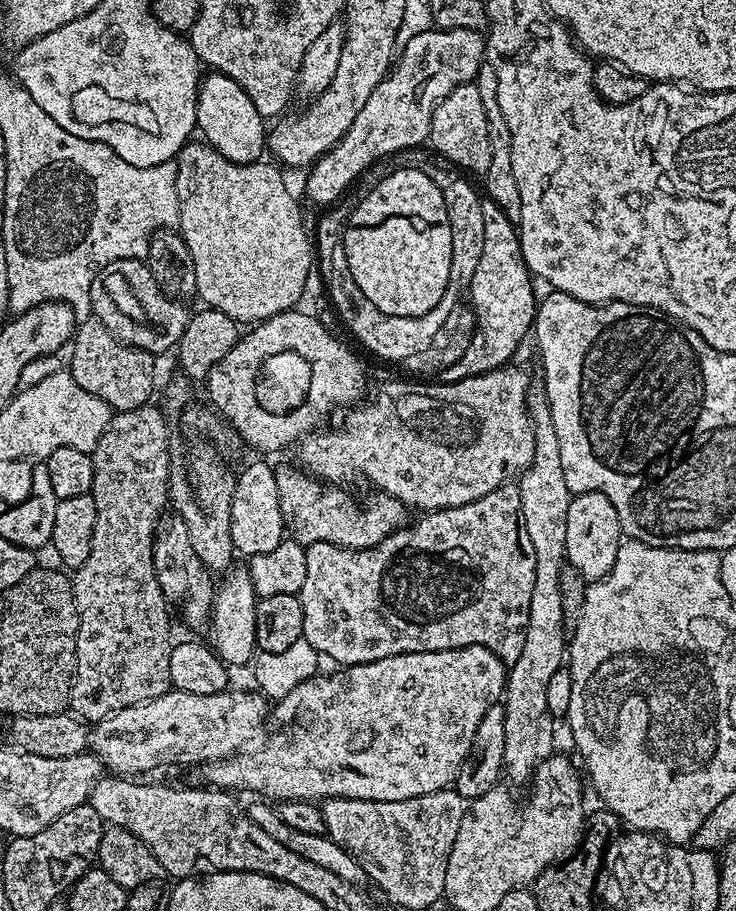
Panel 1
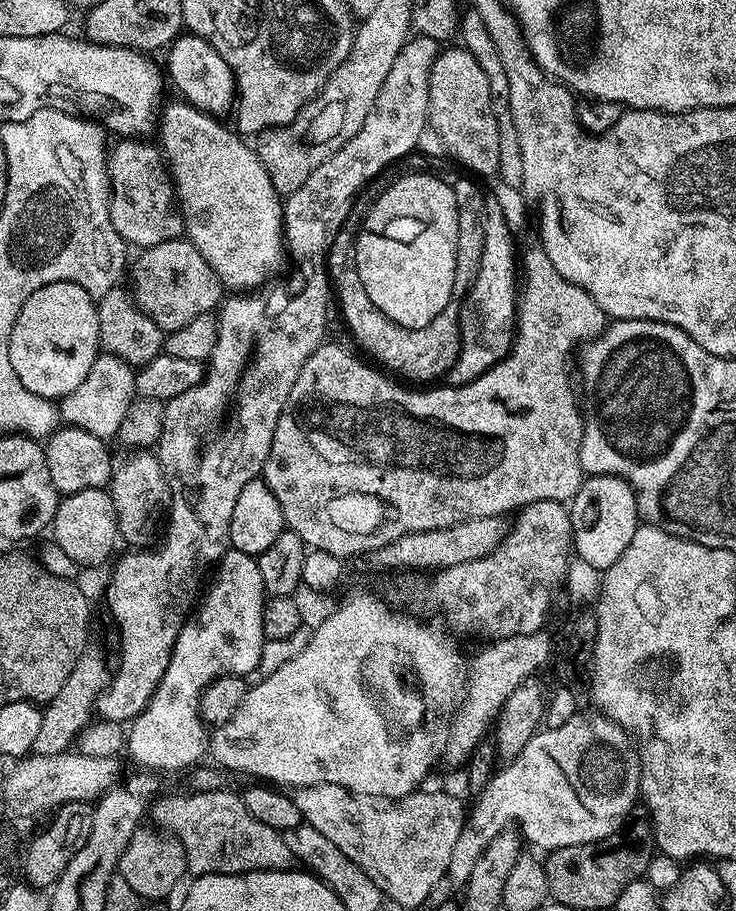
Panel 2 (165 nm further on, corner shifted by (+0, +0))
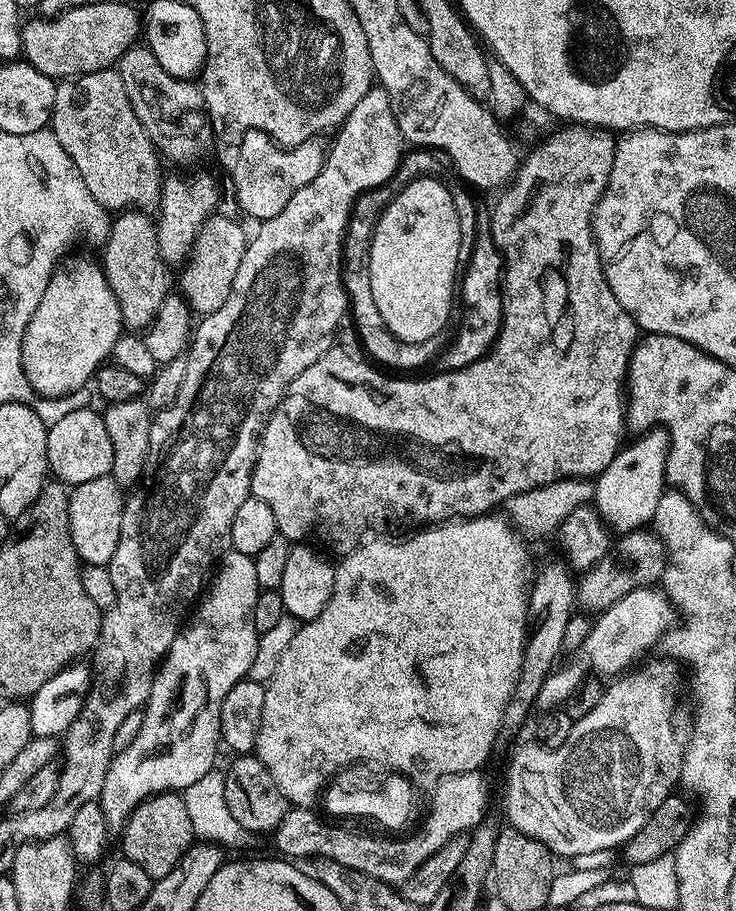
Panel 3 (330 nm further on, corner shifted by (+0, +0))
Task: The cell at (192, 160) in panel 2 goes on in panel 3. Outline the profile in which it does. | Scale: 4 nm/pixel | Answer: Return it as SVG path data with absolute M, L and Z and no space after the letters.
M147 46L132 47L121 58L118 71L122 86L126 86L126 98L130 98L130 106L134 114L138 114L138 122L142 122L161 157L169 156L176 164L192 164L207 154L208 147L214 144L214 137L204 110L204 95L200 93L199 83L166 74Z

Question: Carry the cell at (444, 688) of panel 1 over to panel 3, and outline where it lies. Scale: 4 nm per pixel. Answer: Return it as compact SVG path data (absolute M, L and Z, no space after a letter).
M637 530L623 533L620 540L611 545L608 555L601 558L594 567L587 569L584 576L579 577L576 590L576 599L579 607L592 614L599 614L604 609L609 608L618 598L630 594L630 590L647 588L655 585L664 575L666 557L664 554L664 544L657 538L655 531Z

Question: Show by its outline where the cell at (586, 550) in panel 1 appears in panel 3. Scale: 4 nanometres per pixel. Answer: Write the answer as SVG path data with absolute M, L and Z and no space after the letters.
M660 428L643 433L633 439L636 440L633 444L625 443L610 466L595 477L594 507L613 533L634 532L651 525L654 510L658 510L658 498L666 491L664 463L668 457L669 439L667 431Z

